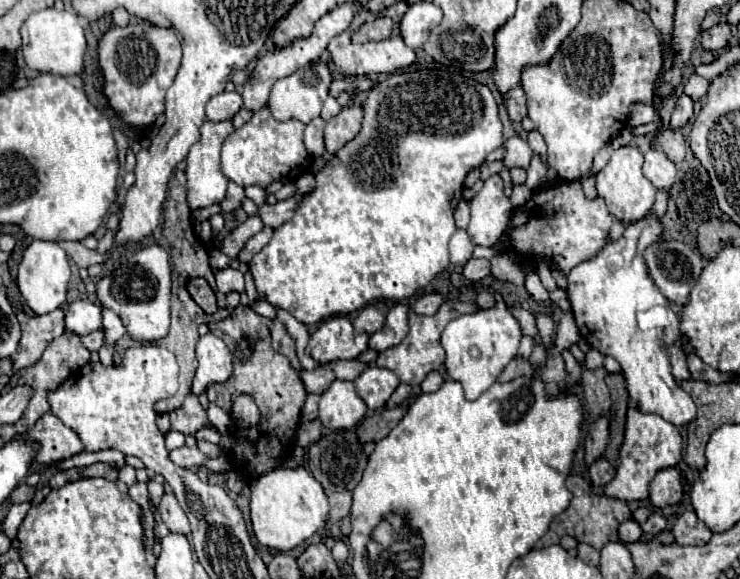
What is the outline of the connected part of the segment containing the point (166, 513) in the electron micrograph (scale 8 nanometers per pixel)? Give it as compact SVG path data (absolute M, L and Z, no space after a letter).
M167 491L167 493L161 497L159 513L161 513L163 523L169 527L171 533L185 533L185 535L191 533L187 515L185 515L185 511L181 509L177 497L175 497L171 491Z

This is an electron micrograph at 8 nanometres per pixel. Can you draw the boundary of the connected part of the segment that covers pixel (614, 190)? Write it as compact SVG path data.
M621 147L613 151L607 167L597 173L597 195L603 197L607 209L611 215L615 215L623 223L635 223L649 215L653 203L655 203L655 187L651 181L641 173L643 155L635 147Z

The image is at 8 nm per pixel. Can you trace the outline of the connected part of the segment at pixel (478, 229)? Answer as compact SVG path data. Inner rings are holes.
M491 175L483 189L469 201L471 223L467 227L467 235L471 237L473 245L493 247L507 229L513 203L503 189L503 179L499 175Z

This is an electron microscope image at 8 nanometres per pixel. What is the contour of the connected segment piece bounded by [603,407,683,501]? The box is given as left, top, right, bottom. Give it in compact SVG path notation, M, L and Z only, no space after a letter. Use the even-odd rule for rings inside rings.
M635 407L627 411L625 424L625 441L621 445L621 465L617 467L617 475L611 483L603 487L607 497L621 501L641 501L649 497L649 483L659 469L675 467L681 461L681 433L675 425L665 421L659 415L639 413Z

